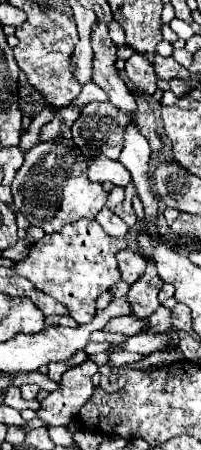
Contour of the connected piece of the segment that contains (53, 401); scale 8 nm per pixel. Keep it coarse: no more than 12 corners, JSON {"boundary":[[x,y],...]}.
{"boundary":[[97,365],[63,373],[37,411],[45,427],[67,427],[93,393]]}

